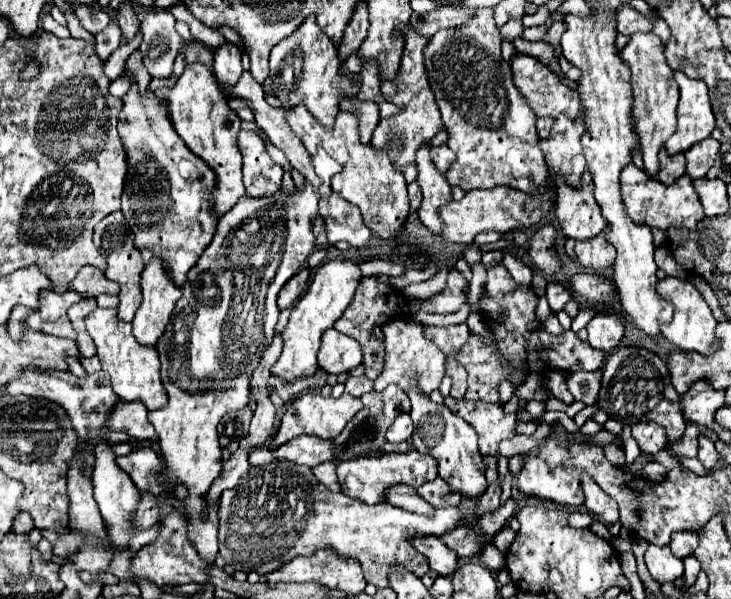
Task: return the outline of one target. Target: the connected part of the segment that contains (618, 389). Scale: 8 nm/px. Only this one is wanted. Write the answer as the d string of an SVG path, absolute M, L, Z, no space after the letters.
M618 348L606 358L600 400L596 402L610 418L622 424L636 424L640 420L656 422L666 428L670 442L678 442L684 434L686 422L680 410L680 396L670 384L668 368L660 356L642 348Z

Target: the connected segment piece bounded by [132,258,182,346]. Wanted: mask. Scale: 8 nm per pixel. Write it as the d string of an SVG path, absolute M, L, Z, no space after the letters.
M152 258L142 272L142 296L142 306L132 320L132 334L142 346L156 346L166 330L176 300L182 296L182 290L168 278L160 258Z

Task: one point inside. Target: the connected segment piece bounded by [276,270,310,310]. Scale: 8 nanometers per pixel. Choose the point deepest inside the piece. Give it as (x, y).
(292, 290)

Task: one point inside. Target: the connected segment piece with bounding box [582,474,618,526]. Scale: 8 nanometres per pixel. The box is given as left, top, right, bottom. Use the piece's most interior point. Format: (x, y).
(601, 505)

